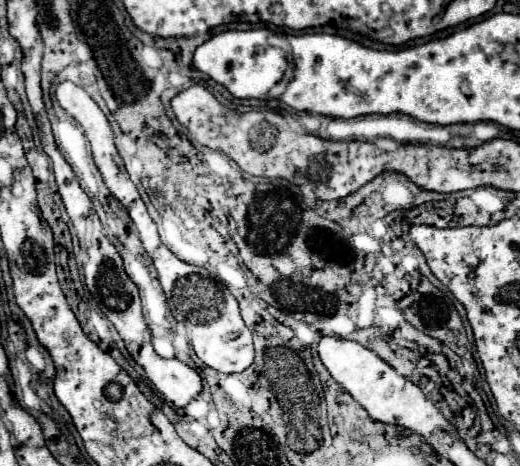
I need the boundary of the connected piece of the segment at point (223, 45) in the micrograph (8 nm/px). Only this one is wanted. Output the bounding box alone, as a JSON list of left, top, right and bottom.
[194,28,288,98]

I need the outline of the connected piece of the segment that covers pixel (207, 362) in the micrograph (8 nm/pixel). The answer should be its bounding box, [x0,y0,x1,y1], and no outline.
[186,292,254,374]

